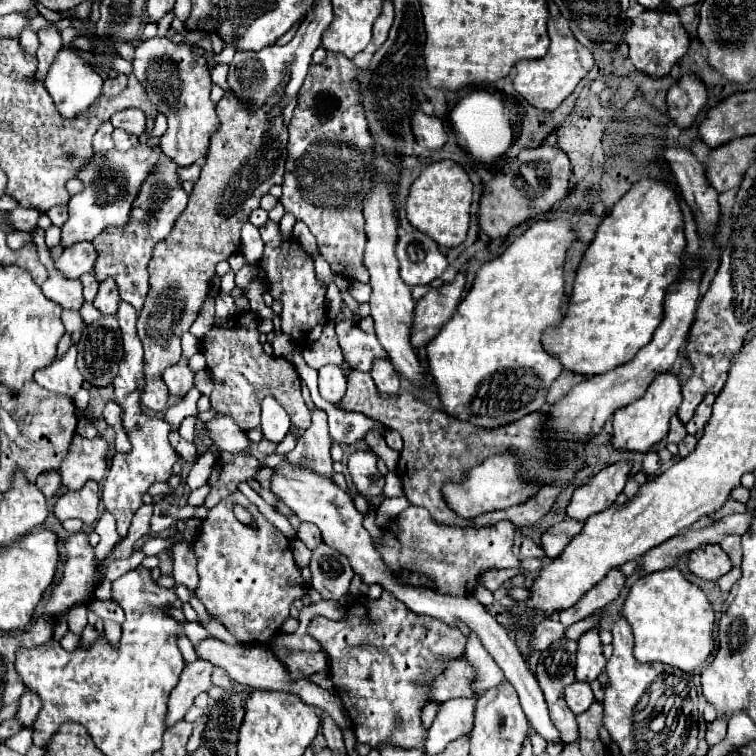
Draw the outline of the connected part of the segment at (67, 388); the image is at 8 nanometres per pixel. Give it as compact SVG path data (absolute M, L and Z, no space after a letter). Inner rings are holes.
M73 345L65 357L61 359L57 357L49 367L35 371L35 381L43 385L47 391L67 395L73 399L83 383L83 377L75 365L75 357L77 357L77 345Z

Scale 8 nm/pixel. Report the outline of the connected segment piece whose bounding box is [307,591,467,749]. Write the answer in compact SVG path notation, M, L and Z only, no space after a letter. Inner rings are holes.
M383 591L379 599L371 599L367 595L353 597L345 607L345 617L339 621L331 621L321 615L315 617L307 627L307 635L313 635L329 655L329 675L353 721L357 741L367 743L373 749L379 749L387 741L401 749L413 749L425 741L427 731L421 721L421 709L429 701L429 683L447 669L447 663L465 653L467 641L457 627L449 627L433 617L411 613L411 609L407 609L403 601L395 599L395 595L389 595L389 591Z

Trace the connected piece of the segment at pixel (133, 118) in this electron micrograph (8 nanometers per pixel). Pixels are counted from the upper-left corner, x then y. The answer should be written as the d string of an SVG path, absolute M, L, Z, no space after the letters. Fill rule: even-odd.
M123 109L111 117L113 127L129 131L133 135L141 135L145 131L145 115L141 109Z

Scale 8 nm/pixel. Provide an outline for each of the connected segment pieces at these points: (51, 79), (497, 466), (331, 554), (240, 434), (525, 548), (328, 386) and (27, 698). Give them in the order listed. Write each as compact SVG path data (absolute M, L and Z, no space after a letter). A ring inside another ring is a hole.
M63 47L55 57L55 63L45 79L45 89L51 93L59 115L65 119L75 119L75 115L81 115L81 111L87 111L87 107L91 107L91 103L99 99L103 89L103 79L95 69L87 67L87 63L69 49L71 47Z
M495 455L491 459L485 459L481 465L473 467L467 473L465 483L447 483L443 487L443 495L453 511L457 511L461 517L477 517L485 511L505 509L517 503L523 503L527 497L535 493L535 487L529 487L525 483L525 477L515 469L515 459L511 455Z
M321 543L311 557L309 569L313 573L311 585L321 593L323 599L339 601L349 593L349 583L355 577L349 561L339 551Z
M217 415L213 421L207 423L209 437L215 441L215 445L221 451L229 453L247 453L249 447L253 445L251 439L247 437L245 431L241 431L233 419L225 415Z
M525 537L521 545L521 559L525 557L545 557L545 551L531 537Z
M325 365L319 369L319 393L333 405L341 403L345 395L345 375L339 365Z
M25 691L21 695L21 705L19 705L19 711L17 711L17 719L21 721L21 725L23 727L31 725L37 719L41 707L43 707L43 703L41 703L39 695L35 695L33 691Z

